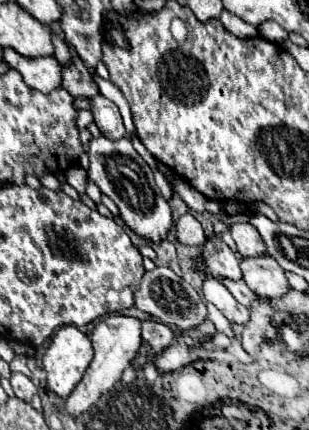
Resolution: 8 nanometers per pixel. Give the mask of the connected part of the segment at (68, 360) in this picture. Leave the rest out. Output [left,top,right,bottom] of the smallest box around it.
[43,326,93,396]

